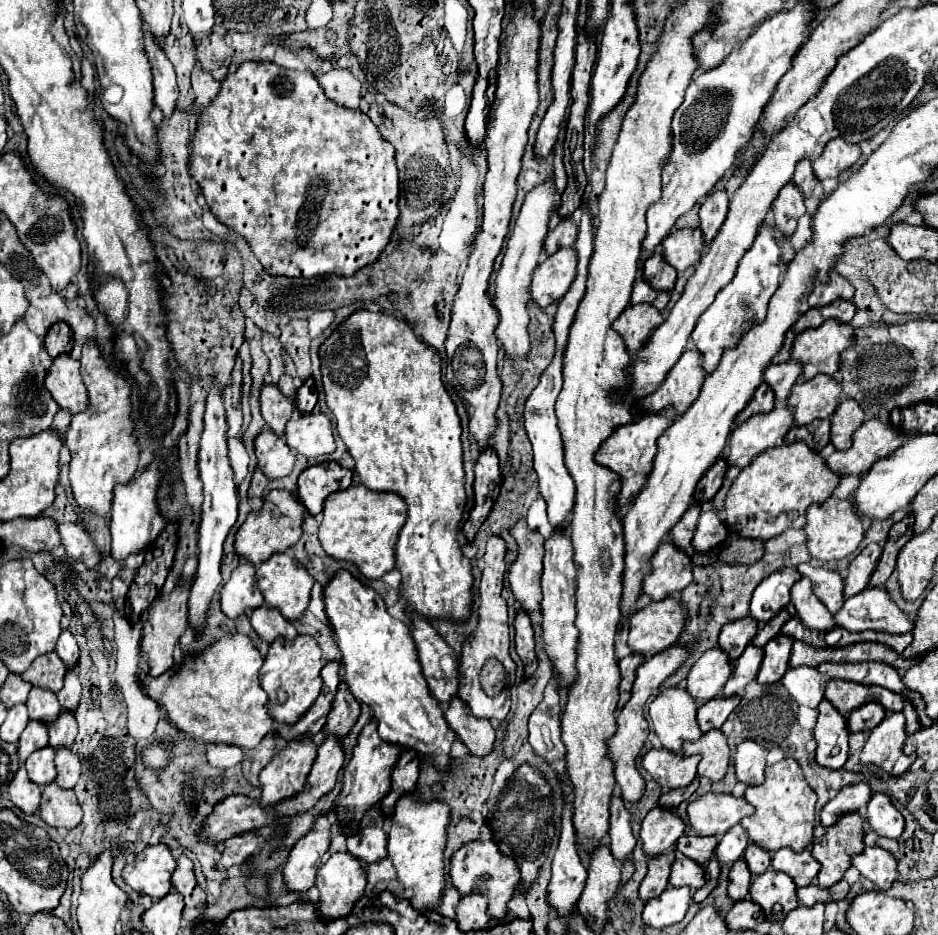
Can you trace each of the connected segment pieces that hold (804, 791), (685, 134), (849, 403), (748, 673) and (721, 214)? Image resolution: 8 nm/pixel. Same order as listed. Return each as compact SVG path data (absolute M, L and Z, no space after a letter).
M784 758L778 764L766 766L766 782L760 786L748 786L744 798L756 808L752 816L740 822L746 828L752 844L758 844L768 852L776 852L778 848L792 848L794 852L802 852L812 842L816 794L806 784L804 774L794 758Z
M798 2L792 10L778 12L776 16L772 16L770 20L760 24L752 32L752 36L748 40L744 40L720 66L694 76L694 80L690 82L690 86L686 90L686 98L684 98L682 106L676 110L674 120L672 120L674 138L672 138L672 152L668 158L668 164L664 166L664 172L662 172L662 200L652 204L646 212L648 234L642 242L644 250L652 252L662 242L662 238L666 238L672 232L674 222L684 212L692 210L692 206L698 202L698 198L704 198L708 194L708 190L718 182L718 178L734 166L734 162L736 162L734 156L750 140L754 124L758 122L762 108L770 100L778 80L790 68L792 56L796 54L796 50L804 42L812 20L816 20L816 14L810 8L810 4Z
M844 400L832 416L830 442L836 450L848 450L852 444L852 434L864 422L864 412L856 400Z
M748 646L742 656L738 660L732 662L732 676L726 682L722 696L730 698L730 696L742 696L746 684L750 684L752 680L756 680L756 674L760 670L760 662L764 658L764 650L756 648L756 646Z
M724 190L712 194L702 204L702 208L700 208L700 230L702 230L706 244L710 244L714 240L714 236L718 234L720 226L724 224L726 212L728 212L728 196Z

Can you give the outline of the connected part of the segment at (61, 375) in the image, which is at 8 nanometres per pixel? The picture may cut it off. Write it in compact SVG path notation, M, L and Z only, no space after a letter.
M70 354L56 356L44 378L46 390L52 394L60 408L82 412L88 406L86 386L80 378L80 364Z

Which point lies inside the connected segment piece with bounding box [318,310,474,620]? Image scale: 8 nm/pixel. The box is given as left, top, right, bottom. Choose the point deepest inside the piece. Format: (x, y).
(382, 383)

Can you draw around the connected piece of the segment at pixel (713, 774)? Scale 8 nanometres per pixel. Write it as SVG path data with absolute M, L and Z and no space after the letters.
M710 730L696 742L686 742L684 756L694 756L694 754L702 756L698 764L698 776L706 776L712 782L718 782L724 778L730 750L726 744L726 736L720 730Z

